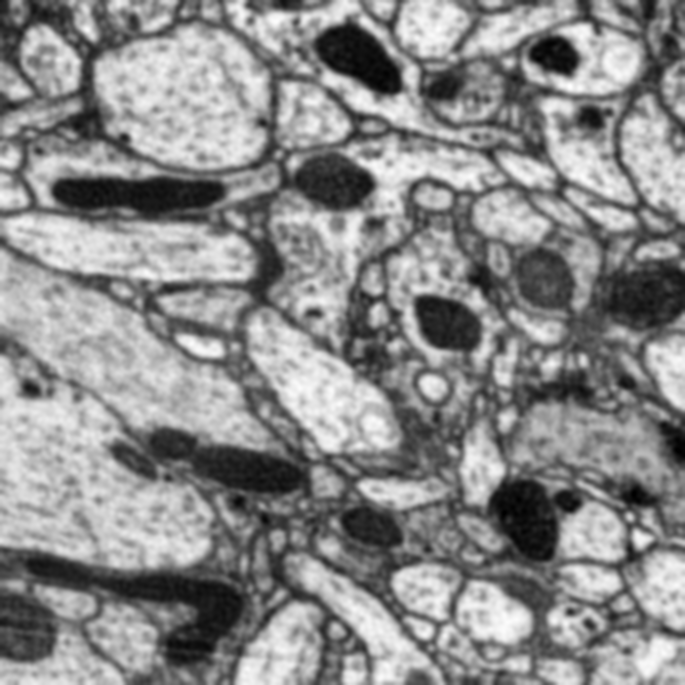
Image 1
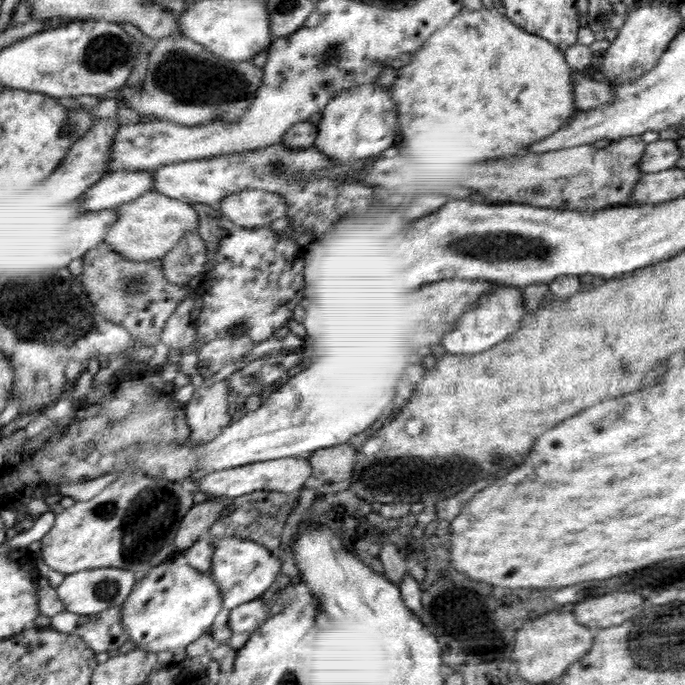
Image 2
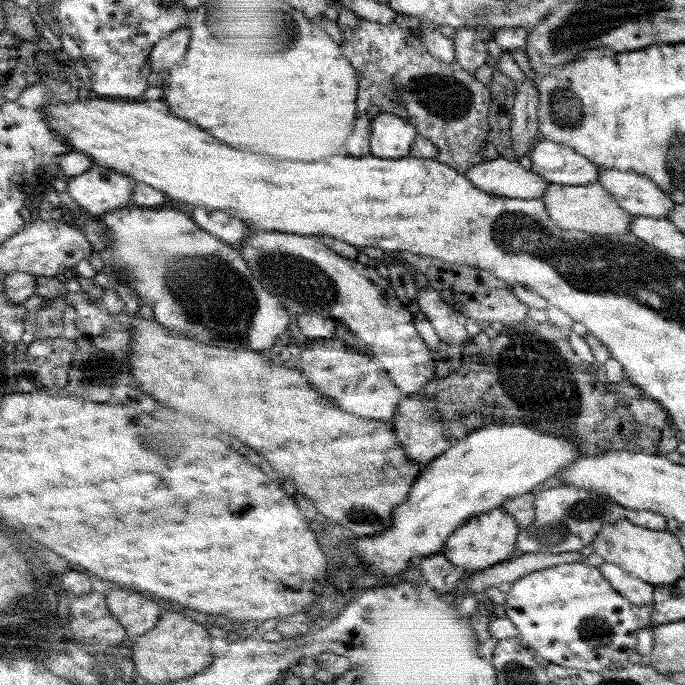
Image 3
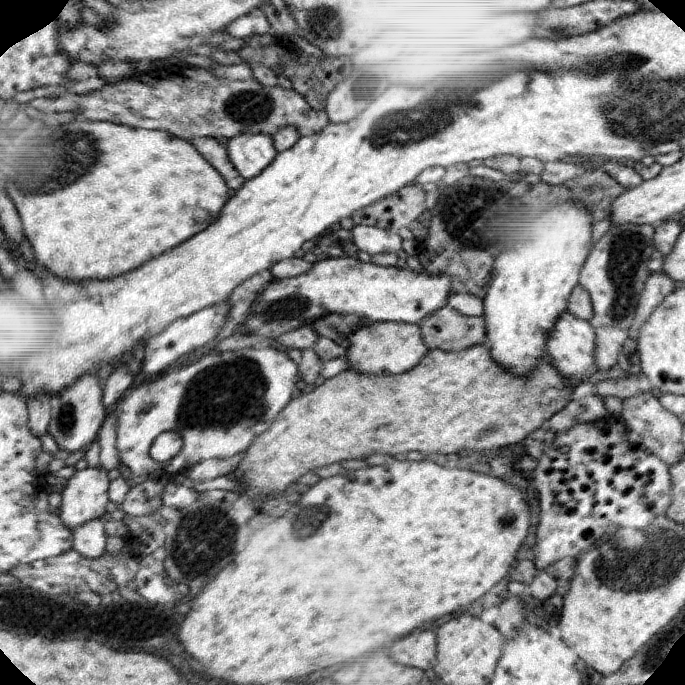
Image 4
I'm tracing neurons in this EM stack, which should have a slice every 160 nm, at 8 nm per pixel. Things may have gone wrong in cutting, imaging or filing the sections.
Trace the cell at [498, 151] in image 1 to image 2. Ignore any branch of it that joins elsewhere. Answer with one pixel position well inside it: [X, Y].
[104, 193]

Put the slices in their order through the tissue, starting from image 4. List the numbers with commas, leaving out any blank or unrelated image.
4, 3, 2, 1

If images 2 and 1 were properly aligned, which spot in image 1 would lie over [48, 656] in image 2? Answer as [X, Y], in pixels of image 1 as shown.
[640, 652]

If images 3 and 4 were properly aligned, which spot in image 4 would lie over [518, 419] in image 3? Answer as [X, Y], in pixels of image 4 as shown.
[505, 259]

